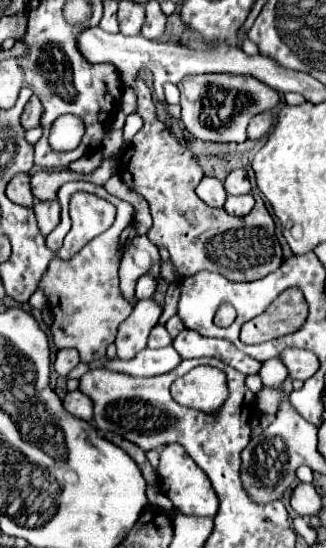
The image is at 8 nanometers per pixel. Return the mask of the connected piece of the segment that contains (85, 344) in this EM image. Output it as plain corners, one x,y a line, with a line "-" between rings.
74,181
74,183
62,185
62,189
58,191
58,201
62,205
62,219
60,219
58,227
46,237
46,243
50,245
52,251
58,251
62,247
62,241
71,228
70,197
78,191
90,191
94,195
110,201
116,207
116,219
110,229
100,233
90,243
86,243
86,247
80,253
76,253
72,259
64,259
60,263
50,263
46,277
42,277
42,281
40,281
40,287
46,291
48,301
50,301
48,303
50,311
54,315
54,323
50,329
52,329
52,341
54,341
56,349
74,347
80,353
80,361
92,363
92,361
106,357
106,347
110,343
114,343
118,325
132,313
132,305
122,297
120,287
118,287
120,259
116,257
116,247
118,247
118,235
134,217
134,209
126,201
112,197
104,187
84,183
84,181

